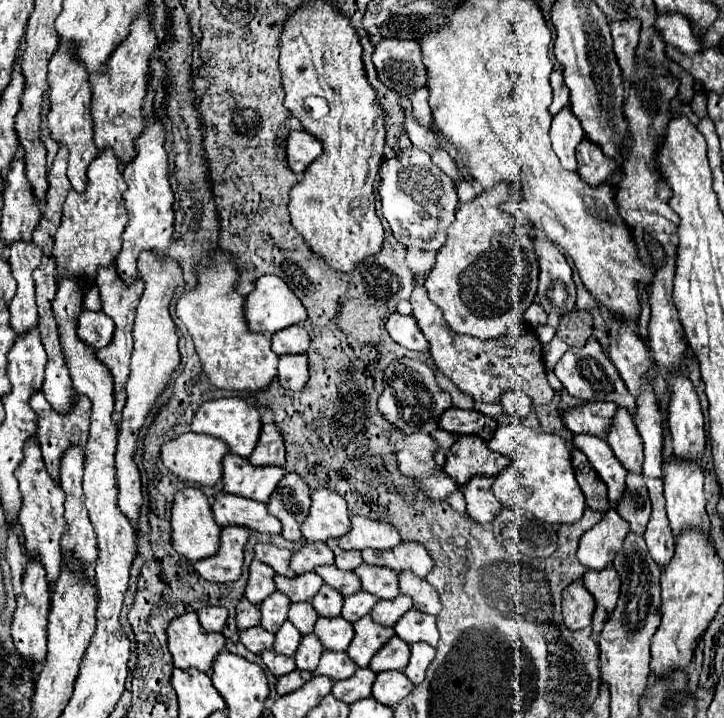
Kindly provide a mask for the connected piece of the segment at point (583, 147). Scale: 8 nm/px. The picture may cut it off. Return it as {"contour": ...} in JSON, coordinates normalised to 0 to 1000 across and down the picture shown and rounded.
{"contour":[[[807,192],[798,201],[796,220],[798,220],[798,242],[807,248],[809,256],[831,256],[856,234],[851,223],[834,217],[834,212],[829,212],[829,203],[818,201],[812,192]]]}

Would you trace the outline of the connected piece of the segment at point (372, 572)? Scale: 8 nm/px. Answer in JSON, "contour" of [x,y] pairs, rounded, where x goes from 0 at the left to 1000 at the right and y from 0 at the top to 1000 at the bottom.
{"contour":[[[497,786],[489,794],[497,808],[500,808],[500,822],[519,827],[525,833],[547,833],[552,827],[550,822],[550,797],[541,791],[528,791],[528,788],[511,788],[511,786]]]}

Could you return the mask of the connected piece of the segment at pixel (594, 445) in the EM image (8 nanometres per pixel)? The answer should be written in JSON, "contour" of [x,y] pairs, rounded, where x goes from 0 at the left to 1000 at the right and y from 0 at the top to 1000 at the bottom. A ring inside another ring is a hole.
{"contour":[[[796,604],[790,610],[790,621],[796,627],[801,627],[804,632],[809,632],[812,643],[826,657],[829,669],[840,677],[843,705],[851,705],[856,699],[856,694],[859,694],[859,685],[862,685],[865,655],[851,641],[848,630],[840,624],[840,616],[834,610],[829,610],[829,607]]]}

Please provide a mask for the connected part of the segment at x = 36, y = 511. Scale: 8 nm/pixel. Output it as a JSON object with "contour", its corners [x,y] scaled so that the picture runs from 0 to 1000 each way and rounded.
{"contour":[[[50,610],[36,616],[33,635],[36,635],[33,643],[22,655],[22,666],[28,671],[28,685],[30,685],[30,694],[33,694],[25,727],[30,730],[33,763],[36,763],[39,774],[41,777],[52,777],[58,783],[58,788],[64,791],[64,808],[72,816],[80,808],[83,794],[86,794],[83,752],[86,752],[86,744],[91,741],[91,730],[88,730],[88,685],[86,685],[83,677],[77,677],[77,671],[64,657],[61,643],[58,643],[58,632],[55,632],[55,621],[52,621]]]}

